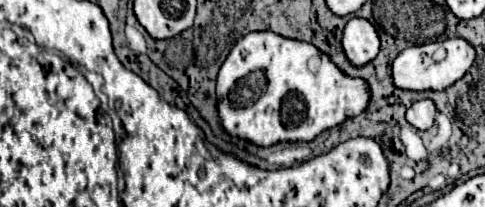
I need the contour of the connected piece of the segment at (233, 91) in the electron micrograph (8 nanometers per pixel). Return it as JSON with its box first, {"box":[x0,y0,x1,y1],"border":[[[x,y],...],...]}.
{"box":[216,30,370,146],"border":[[[262,30],[246,34],[230,50],[228,58],[224,60],[218,72],[216,94],[218,94],[218,114],[226,132],[230,132],[232,136],[236,134],[238,138],[246,138],[256,146],[272,146],[276,142],[294,142],[294,140],[310,142],[326,128],[338,126],[344,120],[358,116],[358,112],[368,108],[370,84],[364,78],[346,76],[330,60],[330,56],[320,52],[314,44],[284,38],[270,30]]]}

